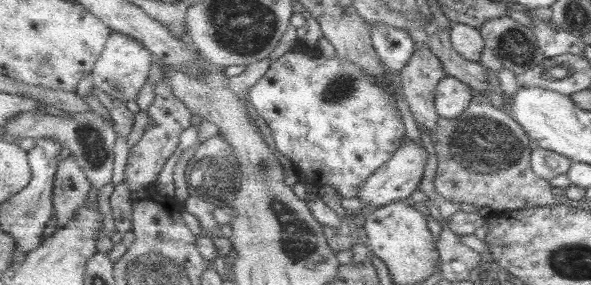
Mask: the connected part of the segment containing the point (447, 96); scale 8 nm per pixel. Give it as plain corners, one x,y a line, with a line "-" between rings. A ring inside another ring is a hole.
445,75
439,81
434,97
436,112
442,118
454,119
462,113
471,100
471,88
455,77

